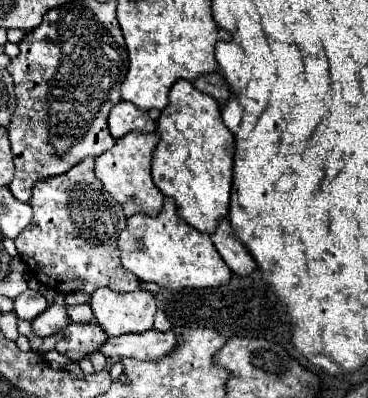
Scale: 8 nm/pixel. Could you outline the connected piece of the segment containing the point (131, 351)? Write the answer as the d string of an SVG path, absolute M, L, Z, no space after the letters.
M149 330L143 334L123 334L107 338L101 346L101 352L109 358L135 358L135 360L159 360L165 354L171 354L177 346L177 334Z

